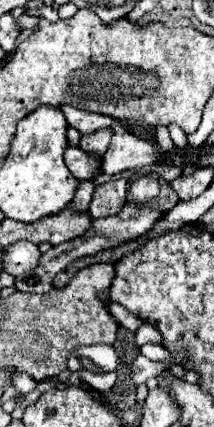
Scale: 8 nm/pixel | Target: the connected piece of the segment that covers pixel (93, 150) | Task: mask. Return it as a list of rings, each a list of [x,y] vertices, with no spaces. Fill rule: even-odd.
[[[104,129],[104,133],[92,133],[88,137],[82,137],[78,147],[90,155],[96,155],[96,157],[102,157],[108,149],[108,141],[110,141],[112,133],[108,133],[108,129]]]

